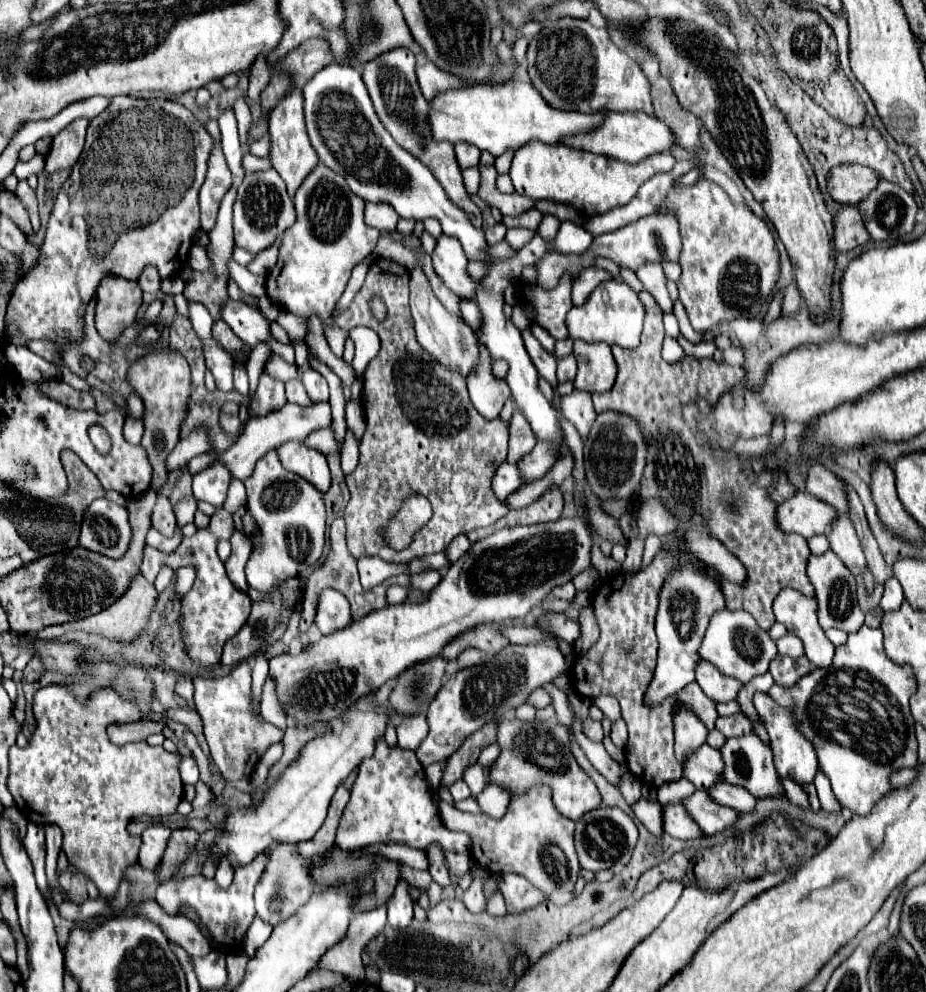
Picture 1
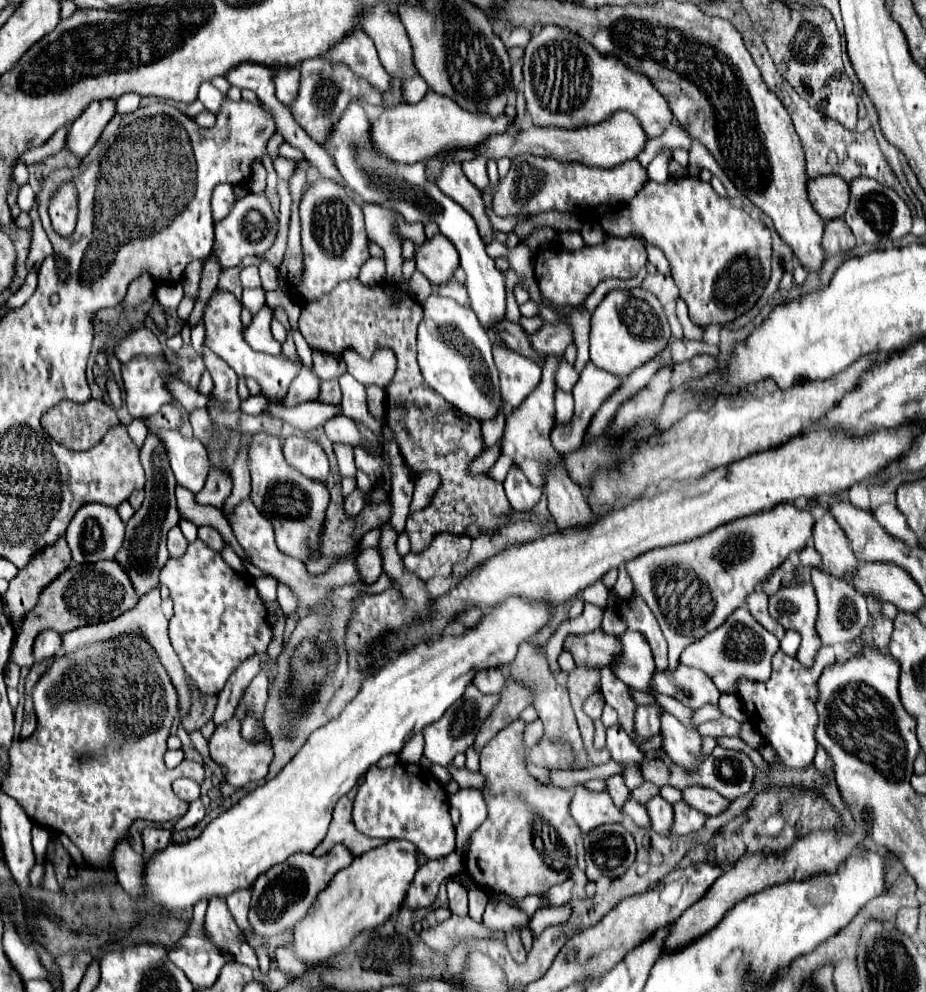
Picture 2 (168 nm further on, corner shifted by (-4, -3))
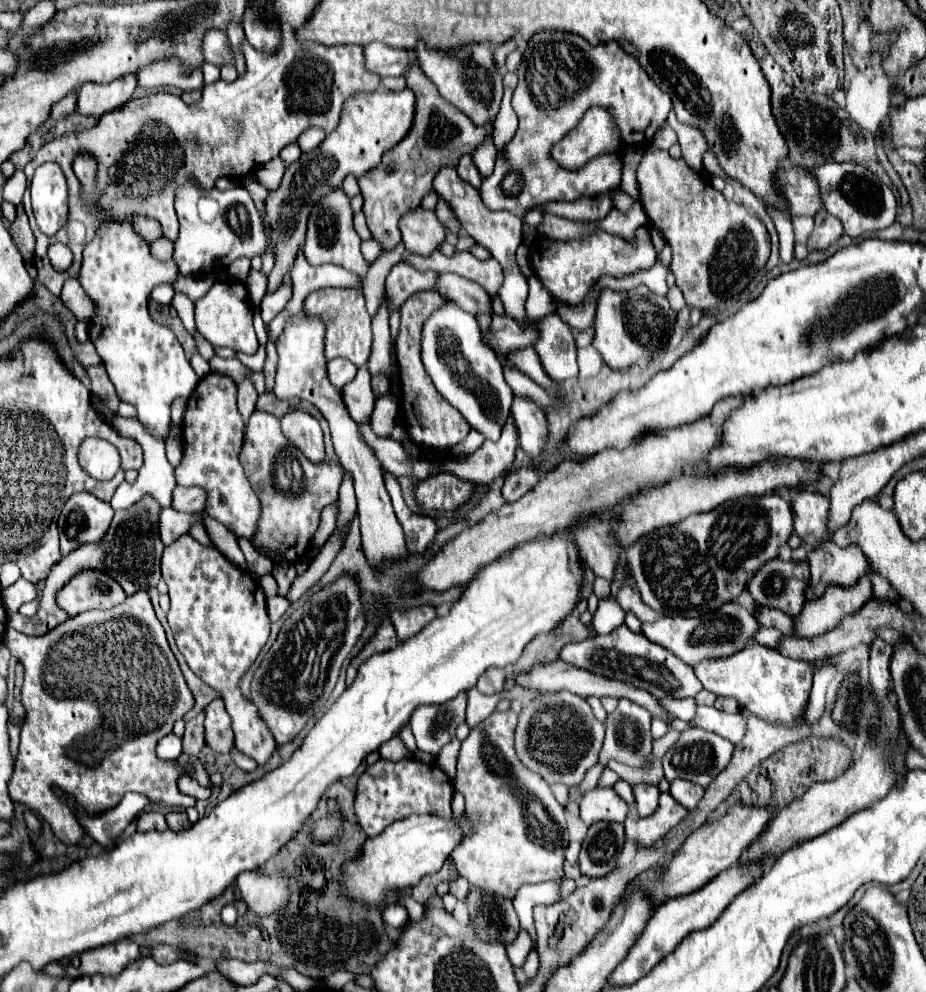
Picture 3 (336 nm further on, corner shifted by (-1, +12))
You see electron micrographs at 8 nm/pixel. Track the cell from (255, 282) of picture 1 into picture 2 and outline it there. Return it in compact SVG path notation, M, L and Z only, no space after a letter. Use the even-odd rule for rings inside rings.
M244 289L244 293L242 293L242 305L254 317L260 311L260 307L264 305L264 289Z

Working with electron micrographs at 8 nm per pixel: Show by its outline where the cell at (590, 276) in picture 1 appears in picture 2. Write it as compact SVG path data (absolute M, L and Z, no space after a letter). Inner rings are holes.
M574 311L570 315L570 325L574 331L574 343L578 347L578 357L576 357L576 371L580 373L584 365L588 363L588 335L590 335L590 313L588 311Z

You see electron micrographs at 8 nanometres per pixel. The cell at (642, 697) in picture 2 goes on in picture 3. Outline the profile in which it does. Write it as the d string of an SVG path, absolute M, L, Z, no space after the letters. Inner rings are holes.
M555 660L551 664L545 664L545 666L535 666L531 672L527 674L519 674L517 676L517 684L519 686L525 686L525 688L533 688L533 690L539 690L539 692L559 692L559 690L567 690L567 692L573 692L581 698L587 698L587 696L597 696L597 698L603 698L603 696L613 696L613 698L627 698L627 700L633 700L635 704L647 708L651 712L653 718L657 720L663 720L667 724L671 724L675 720L673 714L669 714L667 710L663 710L663 706L659 704L659 700L655 696L649 696L649 692L645 692L643 688L633 688L631 684L621 684L619 680L607 680L603 676L597 676L595 672L583 672L583 668L577 668L573 664L565 664L563 660Z

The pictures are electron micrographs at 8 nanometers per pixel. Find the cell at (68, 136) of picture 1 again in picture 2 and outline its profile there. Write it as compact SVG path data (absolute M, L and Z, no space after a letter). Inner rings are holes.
M116 99L92 101L82 111L82 115L72 123L66 147L82 159L96 145L100 133L104 131L104 127L110 123L114 115L116 115Z

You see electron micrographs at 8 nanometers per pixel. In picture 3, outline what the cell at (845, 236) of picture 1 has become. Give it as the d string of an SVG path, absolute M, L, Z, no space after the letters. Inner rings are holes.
M821 210L815 214L815 228L809 236L809 244L813 250L827 250L839 236L843 234L841 220L829 216L829 212Z

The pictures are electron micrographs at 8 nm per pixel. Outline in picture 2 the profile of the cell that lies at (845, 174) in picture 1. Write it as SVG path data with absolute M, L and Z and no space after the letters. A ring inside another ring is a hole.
M834 175L810 179L806 191L814 211L824 221L844 215L844 207L848 207L848 183L844 179L836 179Z

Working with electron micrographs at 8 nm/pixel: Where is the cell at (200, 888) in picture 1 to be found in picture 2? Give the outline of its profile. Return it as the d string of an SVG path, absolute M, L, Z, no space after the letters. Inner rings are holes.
M250 889L248 891L236 891L232 895L228 895L226 905L236 921L236 925L246 933L250 931L248 927L248 907L250 907Z

